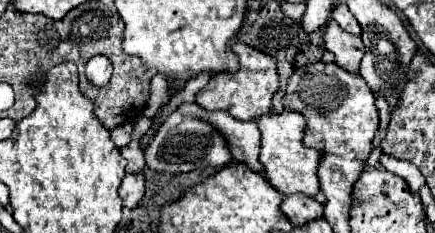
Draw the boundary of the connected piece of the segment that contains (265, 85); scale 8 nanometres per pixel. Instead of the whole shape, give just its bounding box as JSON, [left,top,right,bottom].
[196,42,280,120]

